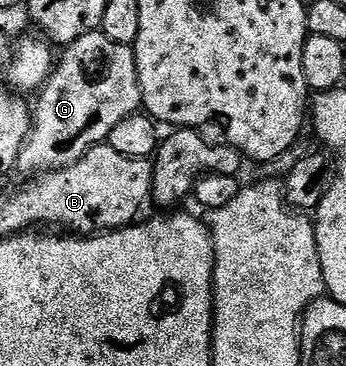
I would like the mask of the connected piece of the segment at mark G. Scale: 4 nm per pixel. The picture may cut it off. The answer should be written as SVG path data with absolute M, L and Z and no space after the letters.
M101 31L89 33L80 39L76 39L70 45L65 46L61 50L62 58L57 58L56 64L53 66L52 72L49 74L48 80L42 86L37 94L38 102L33 102L32 105L32 120L30 122L30 133L26 137L26 142L22 145L22 150L16 162L17 172L34 173L30 175L41 175L50 173L53 169L63 169L72 163L76 163L87 151L94 145L101 145L109 138L112 127L116 127L116 123L120 123L124 119L128 119L134 113L139 112L143 108L142 92L140 91L140 79L136 71L136 59L134 58L134 50L131 46L121 45L120 43L112 43L112 39L108 39Z

